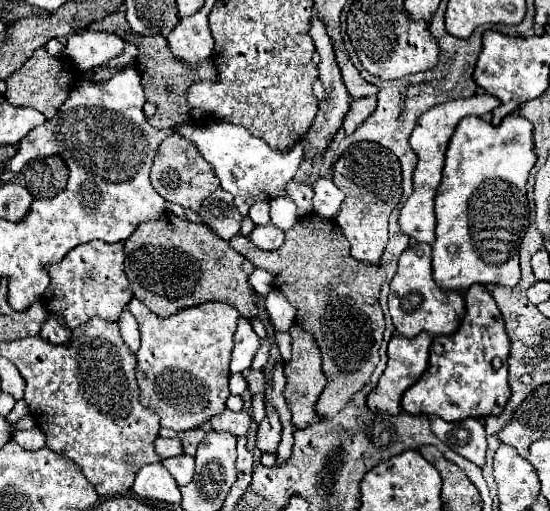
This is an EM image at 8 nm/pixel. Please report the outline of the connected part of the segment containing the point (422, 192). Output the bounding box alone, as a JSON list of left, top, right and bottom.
[398,94,500,244]

